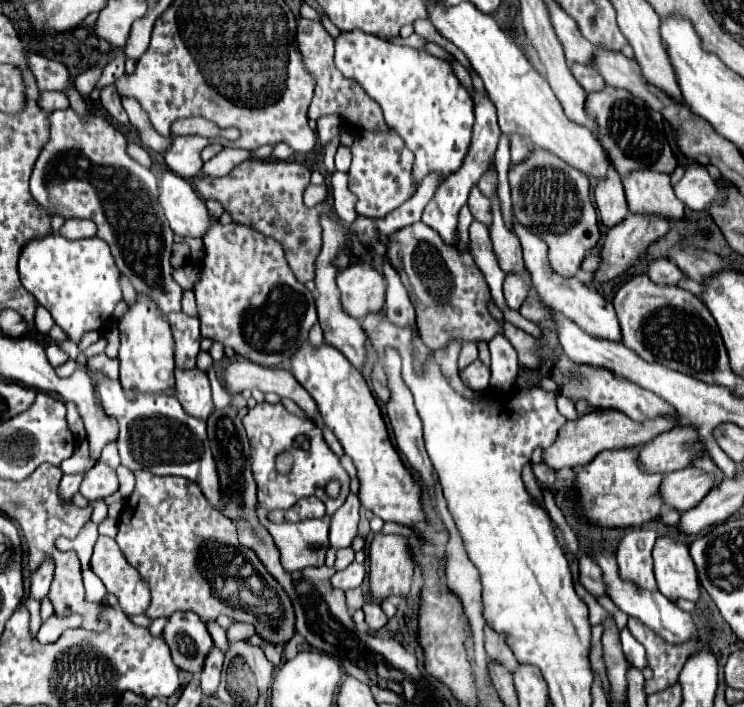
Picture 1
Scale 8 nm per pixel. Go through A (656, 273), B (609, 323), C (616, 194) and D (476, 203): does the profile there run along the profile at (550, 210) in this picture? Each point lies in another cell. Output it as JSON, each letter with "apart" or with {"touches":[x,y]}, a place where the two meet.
{"A":"apart","B":{"touches":[547,249]},"C":{"touches":[595,206]},"D":"apart"}

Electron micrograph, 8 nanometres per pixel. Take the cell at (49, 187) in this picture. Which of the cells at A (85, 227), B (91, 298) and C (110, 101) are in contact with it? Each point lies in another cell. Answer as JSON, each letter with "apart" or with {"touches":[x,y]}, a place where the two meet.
{"A":{"touches":[85,219]},"B":{"touches":[110,254]},"C":{"touches":[115,124]}}

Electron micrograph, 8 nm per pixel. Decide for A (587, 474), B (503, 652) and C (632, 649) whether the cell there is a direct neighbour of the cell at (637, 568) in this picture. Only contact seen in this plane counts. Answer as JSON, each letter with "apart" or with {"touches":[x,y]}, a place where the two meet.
{"A":{"touches":[635,527]},"B":"apart","C":"apart"}

